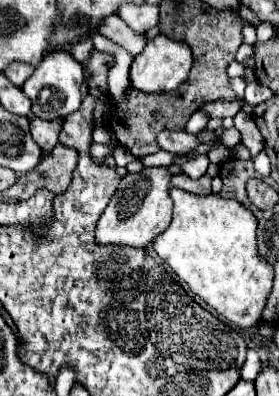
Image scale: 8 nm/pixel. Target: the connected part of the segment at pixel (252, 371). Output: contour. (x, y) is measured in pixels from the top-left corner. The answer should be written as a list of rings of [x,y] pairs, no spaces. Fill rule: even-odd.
[[[248,350],[248,356],[246,356],[246,362],[240,370],[240,378],[242,380],[254,380],[260,372],[260,358],[258,358],[258,352],[256,350]]]

